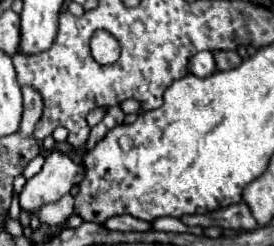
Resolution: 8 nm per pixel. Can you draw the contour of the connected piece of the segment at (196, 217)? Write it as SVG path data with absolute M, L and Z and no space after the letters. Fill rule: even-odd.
M245 202L227 206L227 208L219 208L215 212L209 214L191 214L191 216L183 216L181 218L183 224L187 226L221 226L223 230L255 230L257 222L249 212L249 206Z

